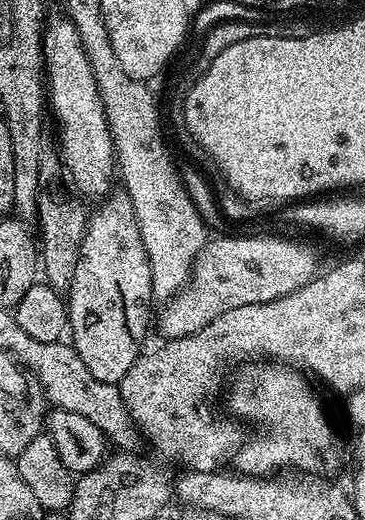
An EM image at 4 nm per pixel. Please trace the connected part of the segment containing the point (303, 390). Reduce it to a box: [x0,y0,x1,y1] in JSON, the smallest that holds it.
[230,361,342,477]

